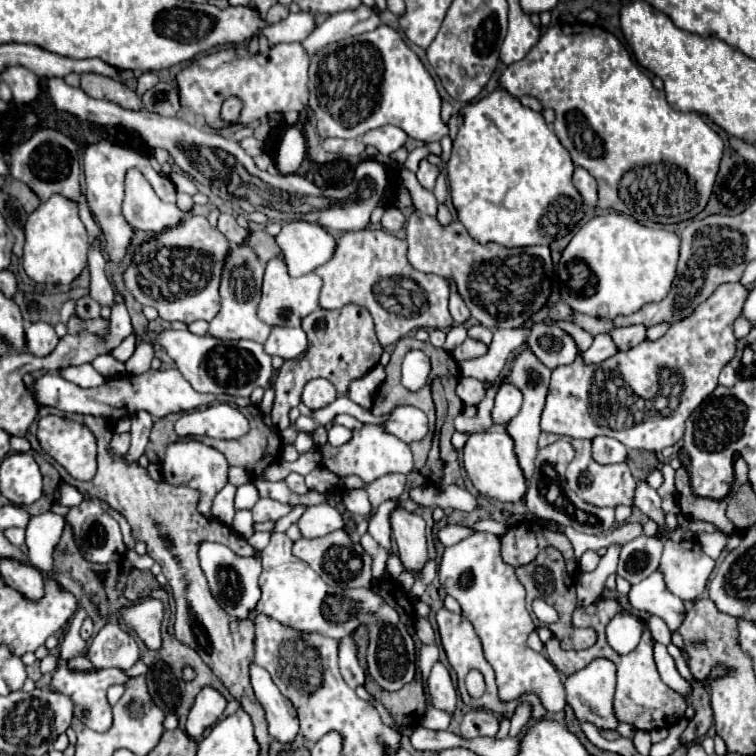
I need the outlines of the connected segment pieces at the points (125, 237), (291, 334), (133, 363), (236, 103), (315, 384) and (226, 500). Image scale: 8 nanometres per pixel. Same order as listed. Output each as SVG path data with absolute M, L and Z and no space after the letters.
M97 141L93 145L89 145L83 153L83 173L85 173L85 185L87 185L87 201L89 201L89 207L91 207L91 213L97 221L97 225L101 227L103 231L103 237L107 241L107 253L109 253L109 259L111 261L121 261L129 243L131 243L131 237L133 237L133 229L125 223L123 215L121 215L121 201L123 201L123 187L125 187L125 173L129 169L139 169L145 179L149 181L149 185L153 187L153 191L157 193L159 199L167 201L167 203L175 203L175 185L171 183L169 177L165 175L159 175L151 165L149 165L149 159L133 149L127 149L127 147L119 147L119 145L113 145L109 141Z
M273 327L267 343L265 353L271 357L281 359L295 359L307 349L307 335L301 327Z
M141 339L135 347L135 353L125 361L125 369L131 375L141 375L141 373L149 371L151 359L153 359L153 345L151 345L151 341Z
M231 97L231 99L227 99L227 101L223 103L221 117L223 117L225 121L235 121L237 115L239 115L239 111L241 111L241 101L235 99L235 97Z
M313 379L305 385L305 391L303 391L303 403L313 411L327 407L329 403L335 401L335 397L337 397L337 391L327 379Z
M227 483L227 485L217 493L217 497L215 497L215 501L213 501L213 507L211 507L211 515L213 515L217 521L225 523L225 525L231 525L233 515L235 515L235 509L233 509L235 491L237 491L237 487L231 485L231 483Z

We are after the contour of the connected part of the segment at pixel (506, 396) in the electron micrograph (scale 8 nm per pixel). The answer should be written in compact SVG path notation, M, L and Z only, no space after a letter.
M505 383L501 385L501 389L497 391L497 397L495 397L495 409L493 409L493 421L499 423L499 425L505 425L509 423L521 409L521 403L523 403L523 395L517 387Z

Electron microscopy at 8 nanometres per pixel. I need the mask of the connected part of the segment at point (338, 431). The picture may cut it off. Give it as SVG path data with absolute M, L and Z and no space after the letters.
M333 425L331 429L329 429L329 443L331 445L343 445L343 443L347 443L349 439L351 439L351 429L347 429L347 427L341 427L341 425Z

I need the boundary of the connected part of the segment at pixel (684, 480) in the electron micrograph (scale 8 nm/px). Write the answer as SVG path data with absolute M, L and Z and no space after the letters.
M679 467L675 473L675 487L677 487L677 503L683 515L687 515L689 519L699 519L699 521L707 521L713 523L719 531L723 533L733 533L735 525L725 517L725 509L727 509L727 499L721 501L713 501L713 499L701 499L691 491L689 485L689 473Z

